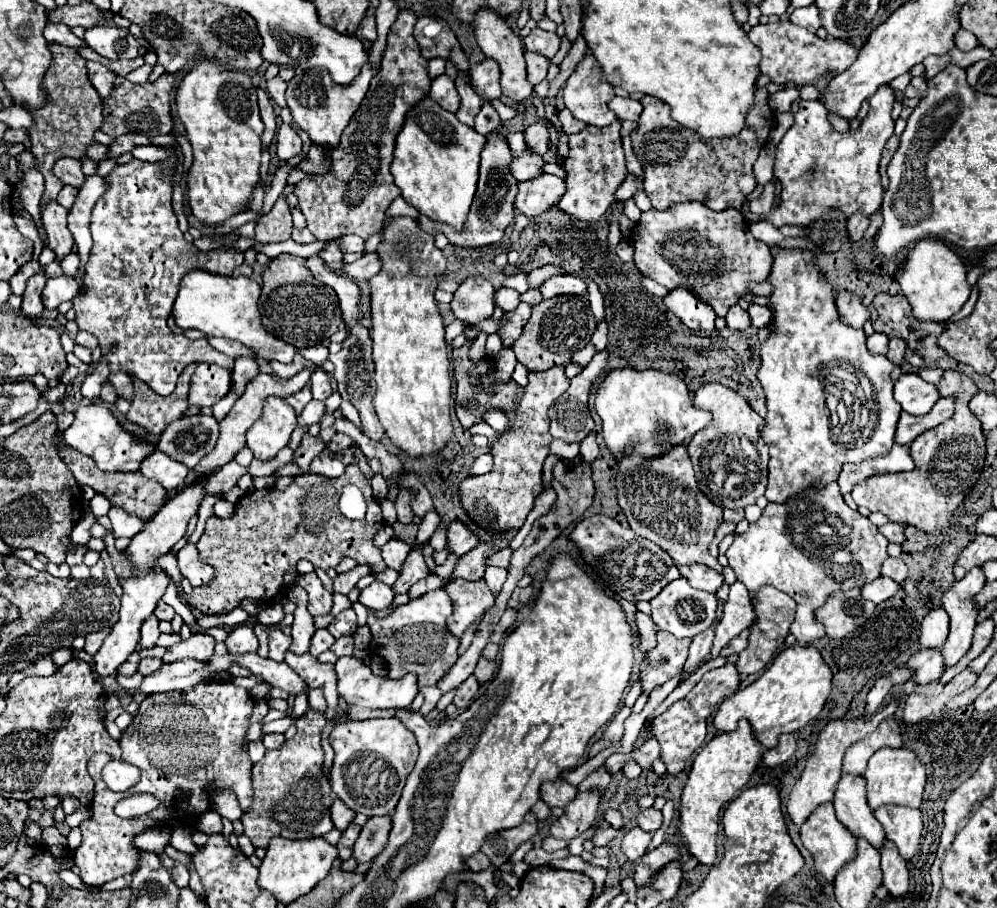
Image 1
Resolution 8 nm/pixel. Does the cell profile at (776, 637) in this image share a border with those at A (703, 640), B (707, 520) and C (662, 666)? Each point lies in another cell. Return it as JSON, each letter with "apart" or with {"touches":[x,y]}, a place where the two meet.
{"A":"apart","B":"apart","C":"apart"}

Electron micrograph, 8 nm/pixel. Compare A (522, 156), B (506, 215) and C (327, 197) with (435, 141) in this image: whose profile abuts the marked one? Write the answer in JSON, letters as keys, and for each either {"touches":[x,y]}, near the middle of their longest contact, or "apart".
{"A":"apart","B":{"touches":[476,184]},"C":{"touches":[394,146]}}

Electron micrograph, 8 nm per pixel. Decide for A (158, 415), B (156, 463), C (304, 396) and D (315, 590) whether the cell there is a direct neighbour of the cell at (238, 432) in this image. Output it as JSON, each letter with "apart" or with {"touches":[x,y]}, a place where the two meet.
{"A":"apart","B":{"touches":[185,477]},"C":{"touches":[296,391]},"D":"apart"}

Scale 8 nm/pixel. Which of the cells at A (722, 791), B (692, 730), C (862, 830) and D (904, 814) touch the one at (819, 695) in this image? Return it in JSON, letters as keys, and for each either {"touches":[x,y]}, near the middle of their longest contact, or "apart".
{"A":{"touches":[751,728]},"B":{"touches":[723,700]},"C":"apart","D":"apart"}

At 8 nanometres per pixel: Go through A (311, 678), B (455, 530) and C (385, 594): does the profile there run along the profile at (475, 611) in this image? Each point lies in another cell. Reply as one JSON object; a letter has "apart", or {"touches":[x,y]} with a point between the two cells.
{"A":"apart","B":"apart","C":"apart"}

